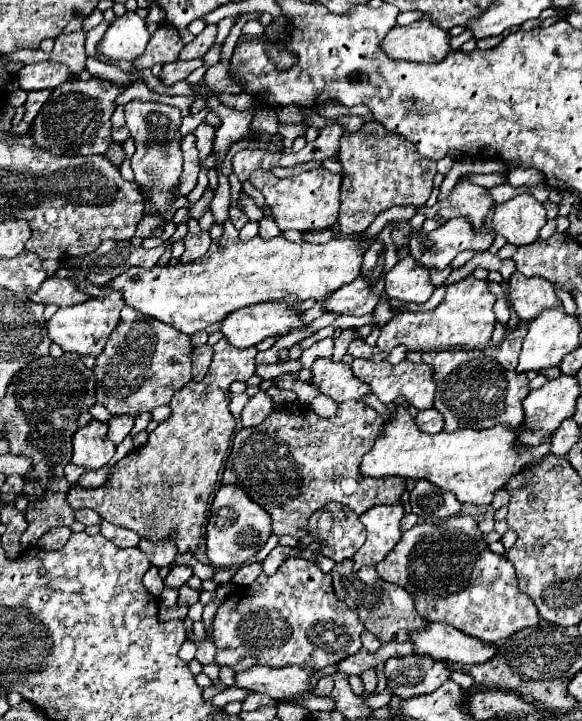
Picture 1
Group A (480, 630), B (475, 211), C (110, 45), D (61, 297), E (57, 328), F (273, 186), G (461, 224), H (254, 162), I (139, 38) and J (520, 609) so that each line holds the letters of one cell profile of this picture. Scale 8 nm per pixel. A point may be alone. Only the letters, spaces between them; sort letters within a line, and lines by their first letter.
A J
B
C I
D
E
F
G
H

